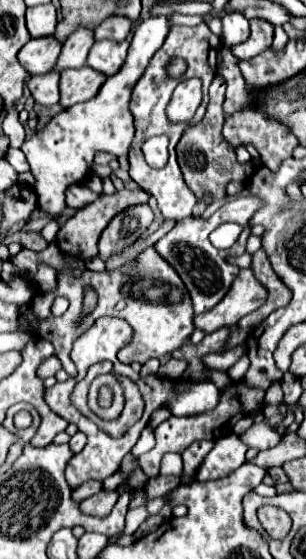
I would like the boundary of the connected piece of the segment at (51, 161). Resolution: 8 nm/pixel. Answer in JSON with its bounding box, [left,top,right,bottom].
[22,16,170,216]

